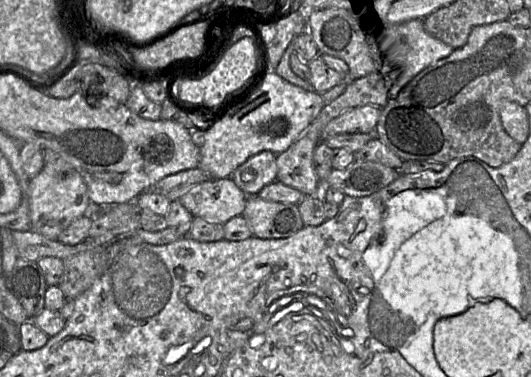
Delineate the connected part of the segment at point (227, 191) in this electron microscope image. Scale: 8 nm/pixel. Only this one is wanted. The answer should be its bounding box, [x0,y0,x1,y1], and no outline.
[178,177,248,224]

